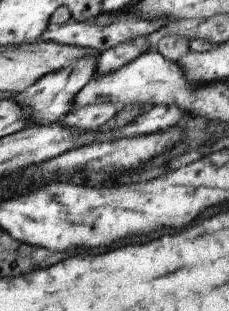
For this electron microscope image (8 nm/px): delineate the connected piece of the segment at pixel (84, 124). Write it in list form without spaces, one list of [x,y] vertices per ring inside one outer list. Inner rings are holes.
[[[97,103],[90,106],[80,106],[73,109],[69,115],[61,119],[62,126],[74,130],[99,131],[106,128],[108,120],[114,117],[119,109],[114,104]]]

